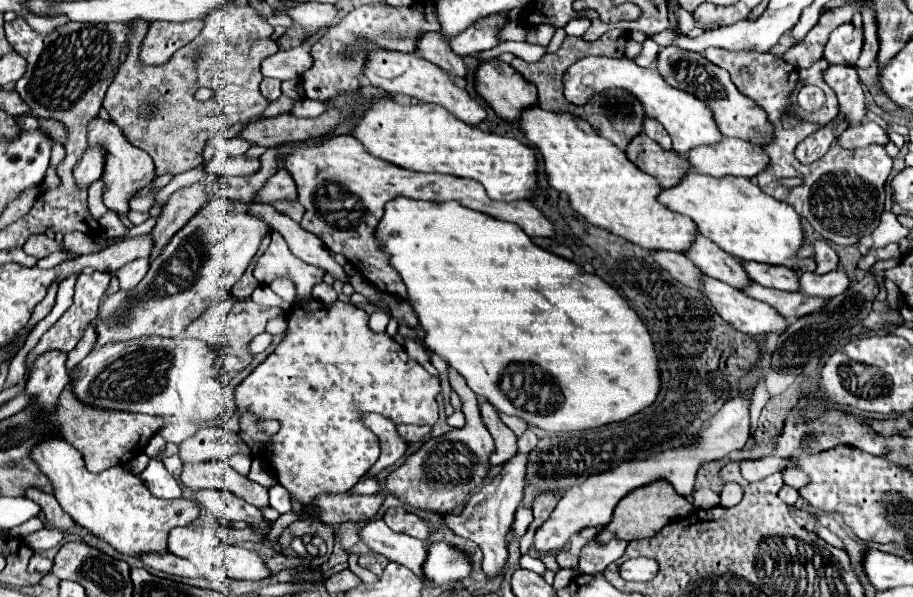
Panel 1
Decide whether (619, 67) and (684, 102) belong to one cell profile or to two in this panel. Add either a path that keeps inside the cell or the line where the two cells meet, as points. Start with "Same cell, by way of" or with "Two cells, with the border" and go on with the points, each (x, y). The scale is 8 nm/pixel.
Same cell, by way of (652, 89)

